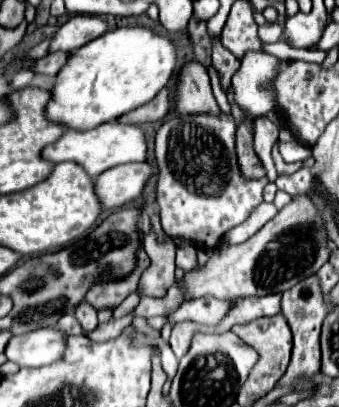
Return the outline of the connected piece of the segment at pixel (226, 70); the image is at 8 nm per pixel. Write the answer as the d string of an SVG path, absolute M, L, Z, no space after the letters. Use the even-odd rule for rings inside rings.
M220 37L212 39L212 65L220 73L222 87L228 89L228 85L232 81L232 75L240 69L240 59L220 43Z

